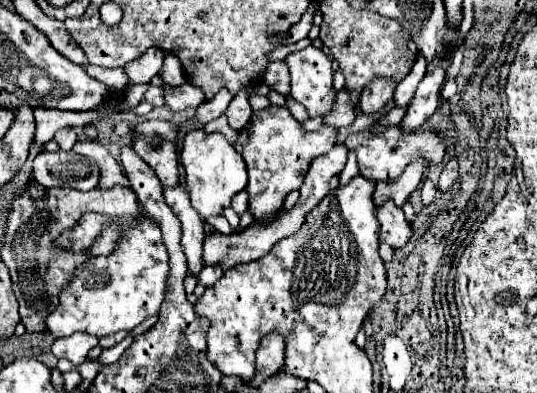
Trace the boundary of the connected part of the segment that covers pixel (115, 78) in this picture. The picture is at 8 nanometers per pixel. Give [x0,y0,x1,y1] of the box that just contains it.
[84,65,130,91]

